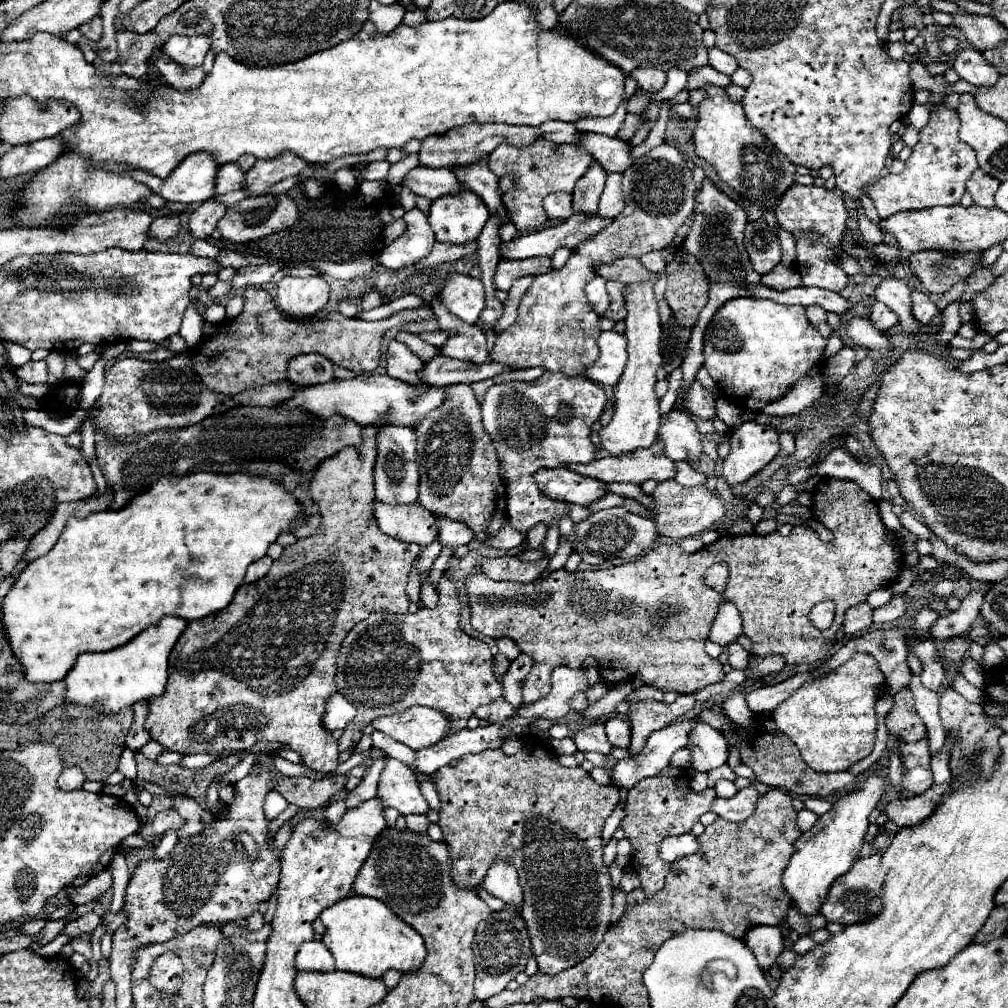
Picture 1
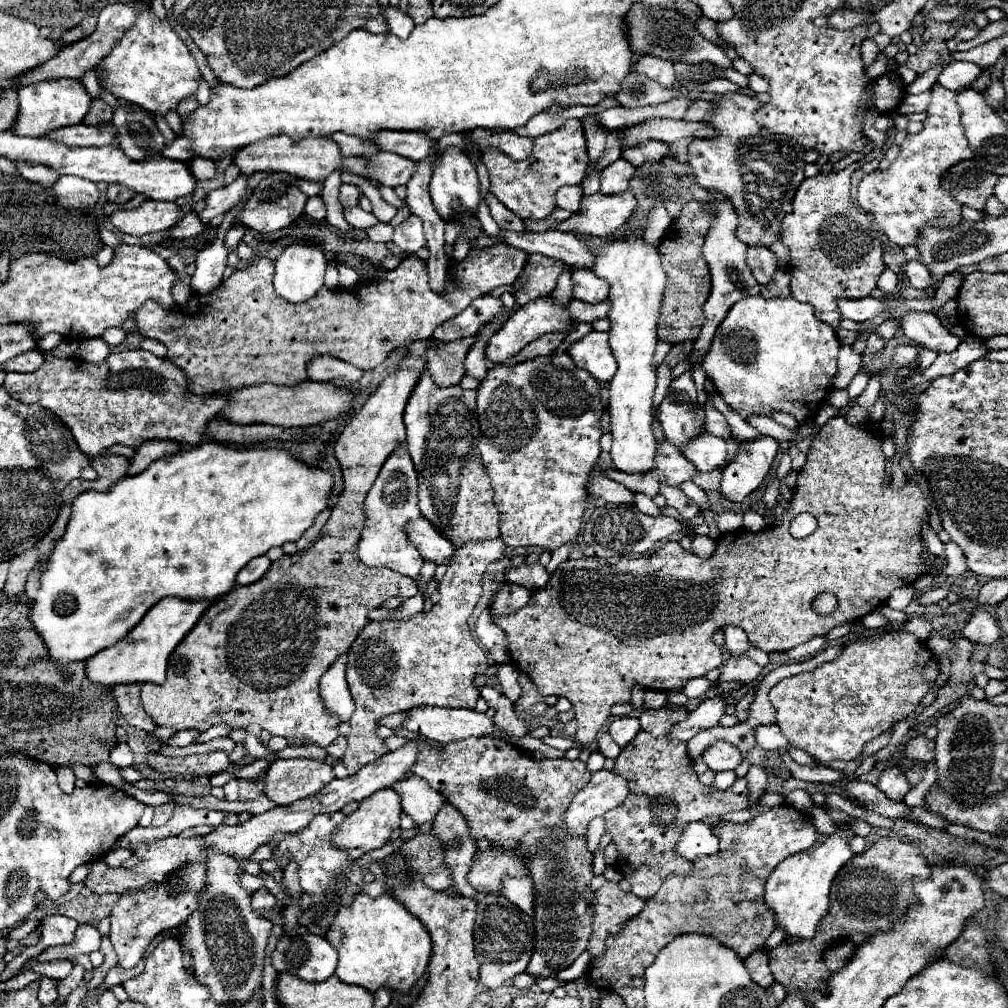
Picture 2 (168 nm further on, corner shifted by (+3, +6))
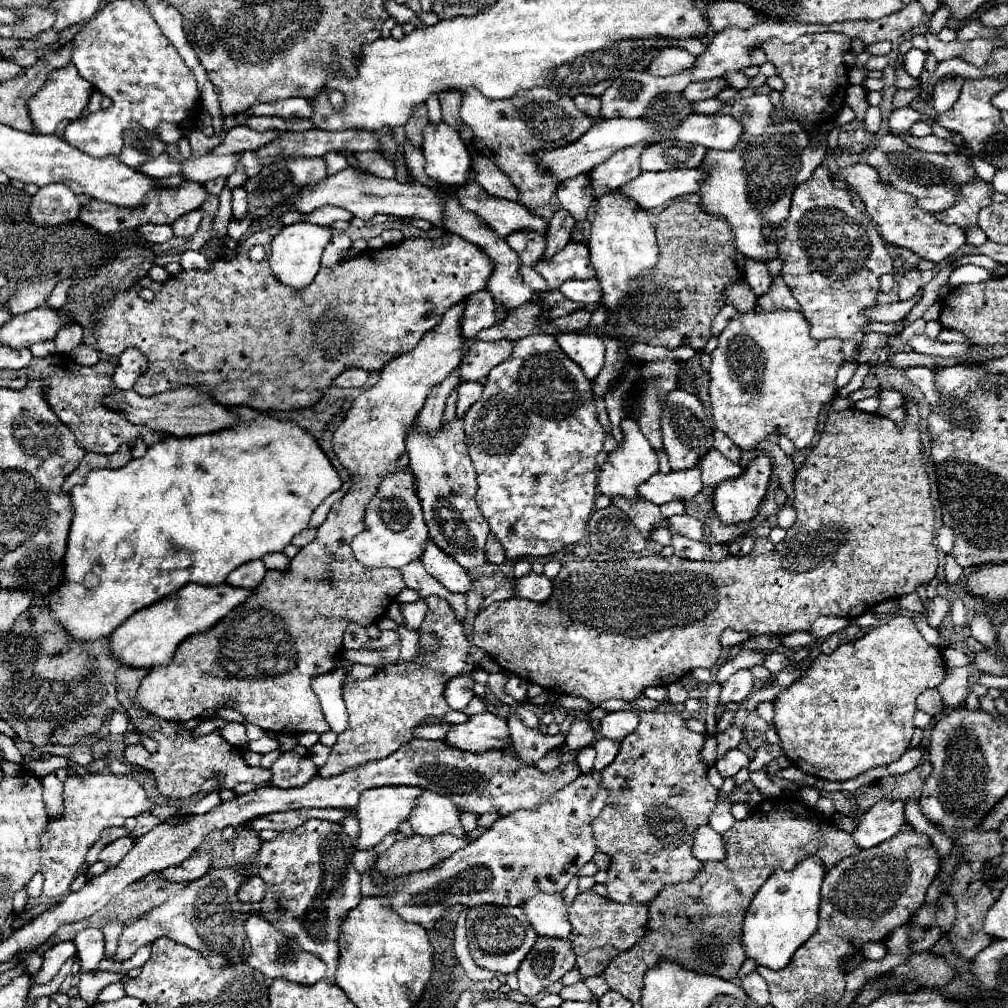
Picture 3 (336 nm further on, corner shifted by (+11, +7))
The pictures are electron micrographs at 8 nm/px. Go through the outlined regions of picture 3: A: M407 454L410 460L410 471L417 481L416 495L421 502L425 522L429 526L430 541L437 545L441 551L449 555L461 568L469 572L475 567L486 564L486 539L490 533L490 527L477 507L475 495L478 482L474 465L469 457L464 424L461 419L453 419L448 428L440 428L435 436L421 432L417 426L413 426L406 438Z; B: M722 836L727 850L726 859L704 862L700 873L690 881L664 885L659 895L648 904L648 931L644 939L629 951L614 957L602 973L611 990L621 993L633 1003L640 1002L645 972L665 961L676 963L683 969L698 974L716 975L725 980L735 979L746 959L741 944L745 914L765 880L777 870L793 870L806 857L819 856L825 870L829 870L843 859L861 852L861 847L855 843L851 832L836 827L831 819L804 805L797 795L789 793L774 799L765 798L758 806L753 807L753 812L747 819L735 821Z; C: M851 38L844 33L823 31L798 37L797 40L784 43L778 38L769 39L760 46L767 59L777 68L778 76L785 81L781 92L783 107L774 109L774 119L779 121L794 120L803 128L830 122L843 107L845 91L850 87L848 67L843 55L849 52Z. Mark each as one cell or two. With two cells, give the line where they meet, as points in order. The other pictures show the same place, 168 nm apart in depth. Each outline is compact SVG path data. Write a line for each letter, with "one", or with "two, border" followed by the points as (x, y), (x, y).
A: one
B: one
C: one

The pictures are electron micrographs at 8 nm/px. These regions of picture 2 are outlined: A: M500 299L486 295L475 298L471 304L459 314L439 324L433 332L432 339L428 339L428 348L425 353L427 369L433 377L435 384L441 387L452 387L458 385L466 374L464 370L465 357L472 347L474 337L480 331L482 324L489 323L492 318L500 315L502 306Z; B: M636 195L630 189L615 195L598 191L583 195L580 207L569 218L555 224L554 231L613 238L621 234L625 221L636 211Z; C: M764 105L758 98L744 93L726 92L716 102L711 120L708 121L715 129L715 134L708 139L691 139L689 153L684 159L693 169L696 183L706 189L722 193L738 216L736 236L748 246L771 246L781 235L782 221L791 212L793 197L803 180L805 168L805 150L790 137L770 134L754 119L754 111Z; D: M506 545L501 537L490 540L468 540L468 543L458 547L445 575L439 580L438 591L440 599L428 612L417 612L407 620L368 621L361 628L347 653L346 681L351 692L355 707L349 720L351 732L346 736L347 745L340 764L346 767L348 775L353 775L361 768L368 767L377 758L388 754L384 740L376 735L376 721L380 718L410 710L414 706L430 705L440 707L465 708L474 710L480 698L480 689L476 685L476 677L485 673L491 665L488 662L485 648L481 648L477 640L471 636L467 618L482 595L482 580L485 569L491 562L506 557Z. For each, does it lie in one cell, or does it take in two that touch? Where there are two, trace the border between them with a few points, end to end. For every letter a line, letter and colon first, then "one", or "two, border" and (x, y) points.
A: two, border (473, 337), (460, 337), (446, 341), (436, 338), (432, 339)
B: one
C: one
D: one

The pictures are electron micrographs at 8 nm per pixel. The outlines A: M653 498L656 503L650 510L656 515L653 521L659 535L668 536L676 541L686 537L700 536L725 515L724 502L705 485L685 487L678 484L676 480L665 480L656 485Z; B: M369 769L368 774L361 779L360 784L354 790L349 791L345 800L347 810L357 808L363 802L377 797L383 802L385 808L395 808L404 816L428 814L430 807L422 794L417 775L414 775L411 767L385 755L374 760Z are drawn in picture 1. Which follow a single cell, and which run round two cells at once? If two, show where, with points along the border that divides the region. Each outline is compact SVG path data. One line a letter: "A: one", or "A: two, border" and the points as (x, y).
A: one
B: two, border (389, 757), (379, 775), (376, 789), (377, 796)

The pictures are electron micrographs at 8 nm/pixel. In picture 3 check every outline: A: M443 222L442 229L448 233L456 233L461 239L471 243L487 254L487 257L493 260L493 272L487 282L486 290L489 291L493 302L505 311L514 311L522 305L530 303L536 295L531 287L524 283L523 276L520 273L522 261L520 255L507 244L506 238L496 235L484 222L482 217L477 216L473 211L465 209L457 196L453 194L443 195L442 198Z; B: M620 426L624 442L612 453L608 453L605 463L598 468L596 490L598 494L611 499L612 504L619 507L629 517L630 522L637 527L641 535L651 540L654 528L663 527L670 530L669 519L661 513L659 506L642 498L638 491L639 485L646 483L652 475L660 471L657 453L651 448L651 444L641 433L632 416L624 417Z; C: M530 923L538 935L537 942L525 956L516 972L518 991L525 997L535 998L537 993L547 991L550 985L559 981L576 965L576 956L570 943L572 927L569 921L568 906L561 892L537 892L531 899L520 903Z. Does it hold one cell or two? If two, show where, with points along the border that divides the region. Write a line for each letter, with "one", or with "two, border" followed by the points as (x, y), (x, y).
A: one
B: two, border (641, 498), (630, 499), (614, 496), (611, 499)
C: two, border (538, 936), (554, 937), (569, 940)

